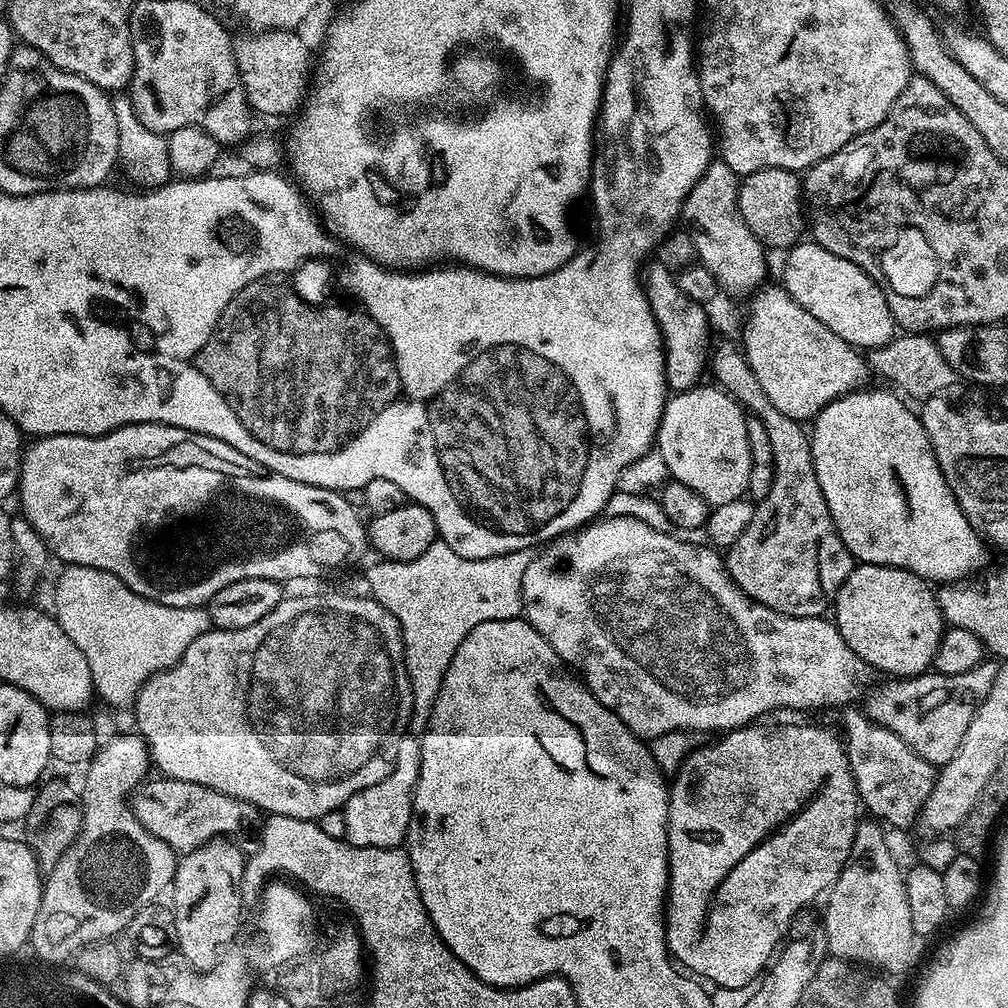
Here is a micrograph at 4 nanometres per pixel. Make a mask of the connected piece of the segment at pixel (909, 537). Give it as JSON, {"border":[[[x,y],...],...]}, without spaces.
{"border":[[[868,391],[851,392],[834,402],[830,402],[814,417],[814,423],[811,425],[813,428],[810,428],[814,474],[818,474],[818,486],[822,486],[822,498],[826,498],[826,506],[830,510],[830,518],[834,522],[842,542],[852,551],[853,557],[862,564],[889,564],[895,568],[904,568],[907,572],[921,576],[923,580],[927,580],[936,586],[967,581],[969,577],[979,573],[985,567],[983,564],[988,560],[989,545],[980,532],[968,521],[952,489],[947,484],[947,480],[939,468],[938,458],[935,457],[930,438],[927,437],[926,430],[923,428],[921,417],[915,411],[912,413],[903,404],[905,401],[895,391],[892,391],[893,393]]]}

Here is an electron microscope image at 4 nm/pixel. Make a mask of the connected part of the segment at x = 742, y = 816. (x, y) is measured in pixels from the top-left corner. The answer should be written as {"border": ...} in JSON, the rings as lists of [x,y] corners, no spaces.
{"border":[[[812,724],[756,727],[760,726],[733,728],[732,731],[713,739],[716,741],[705,748],[693,747],[674,774],[673,780],[676,781],[671,781],[668,793],[668,895],[664,909],[664,933],[668,951],[681,969],[716,988],[748,988],[751,980],[755,981],[767,969],[778,945],[787,937],[794,914],[809,907],[815,896],[823,897],[838,879],[851,854],[856,825],[862,816],[860,795],[852,777],[848,753],[837,733],[835,736],[834,733],[827,732],[824,728],[815,728]]]}

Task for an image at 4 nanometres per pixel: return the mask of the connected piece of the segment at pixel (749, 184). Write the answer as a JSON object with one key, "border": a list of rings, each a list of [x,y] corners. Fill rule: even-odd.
{"border":[[[763,168],[740,182],[740,213],[765,249],[787,250],[801,243],[806,232],[806,197],[797,173],[781,168]]]}

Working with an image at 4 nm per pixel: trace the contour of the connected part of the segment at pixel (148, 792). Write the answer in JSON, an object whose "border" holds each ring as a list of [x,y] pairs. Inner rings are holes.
{"border":[[[159,779],[144,780],[136,788],[130,805],[133,814],[146,830],[153,837],[168,843],[177,854],[192,852],[211,840],[248,836],[255,828],[257,831],[261,827],[262,813],[250,802],[230,798],[218,790],[210,790],[187,780]]]}

